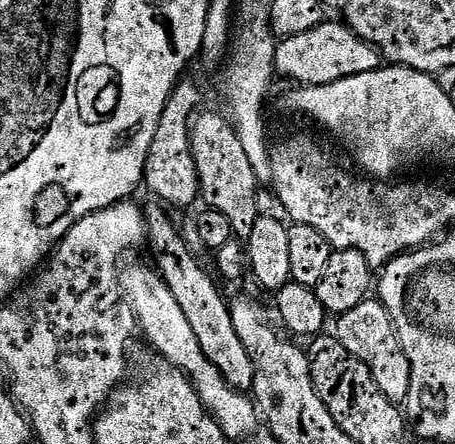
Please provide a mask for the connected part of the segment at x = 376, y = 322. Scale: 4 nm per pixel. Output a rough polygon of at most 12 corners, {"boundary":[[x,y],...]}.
{"boundary":[[382,301],[334,315],[329,330],[385,397],[407,395],[408,363]]}

